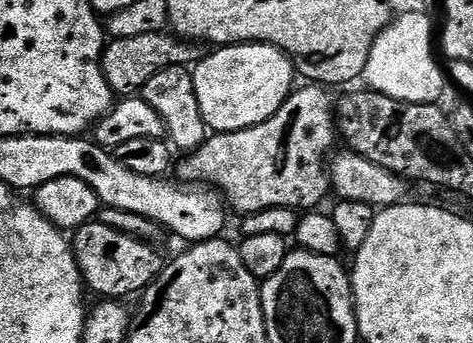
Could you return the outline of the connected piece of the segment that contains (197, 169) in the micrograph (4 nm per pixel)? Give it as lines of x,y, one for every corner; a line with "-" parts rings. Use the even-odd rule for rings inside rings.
303,85
300,89
292,90
291,94
288,95
287,100
281,105
281,109
277,113
273,113
273,117
269,117
269,121
265,121
261,125
253,125
249,129
241,129
240,131
235,131
234,133
225,133
224,135
215,133
210,137
204,138
203,143
200,145
196,151
190,152
186,156
187,159
179,167
180,180
186,181
191,185
203,184
212,189
214,189
222,198
225,200
226,206
231,207
236,211
239,217
244,215
252,215
258,211
264,211
265,209
273,209
274,207
289,207
292,209
300,209
299,207
307,207
303,209
315,209
319,202
323,199
323,194
328,194
329,191
329,179
325,174
325,160
332,154
331,146
334,145
335,139
337,143
337,127
333,122
332,107
333,99
330,99
326,95
324,88
319,85

